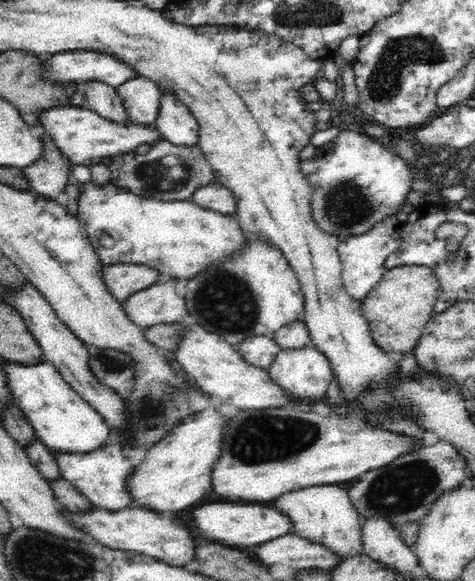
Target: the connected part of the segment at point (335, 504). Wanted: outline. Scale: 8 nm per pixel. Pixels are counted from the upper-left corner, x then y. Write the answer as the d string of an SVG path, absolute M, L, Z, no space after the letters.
M345 484L302 487L295 491L283 492L271 501L271 505L291 518L294 523L293 534L323 543L337 554L351 557L363 553L362 518L348 493L349 487L345 487Z

